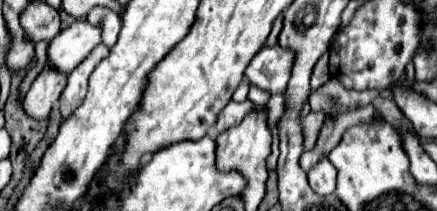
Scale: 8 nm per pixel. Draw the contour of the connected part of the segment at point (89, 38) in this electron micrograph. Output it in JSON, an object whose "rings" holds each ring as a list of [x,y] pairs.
{"rings":[[[76,20],[72,26],[62,30],[48,42],[46,62],[64,74],[70,74],[94,46],[102,42],[100,28],[88,24],[86,20]]]}

